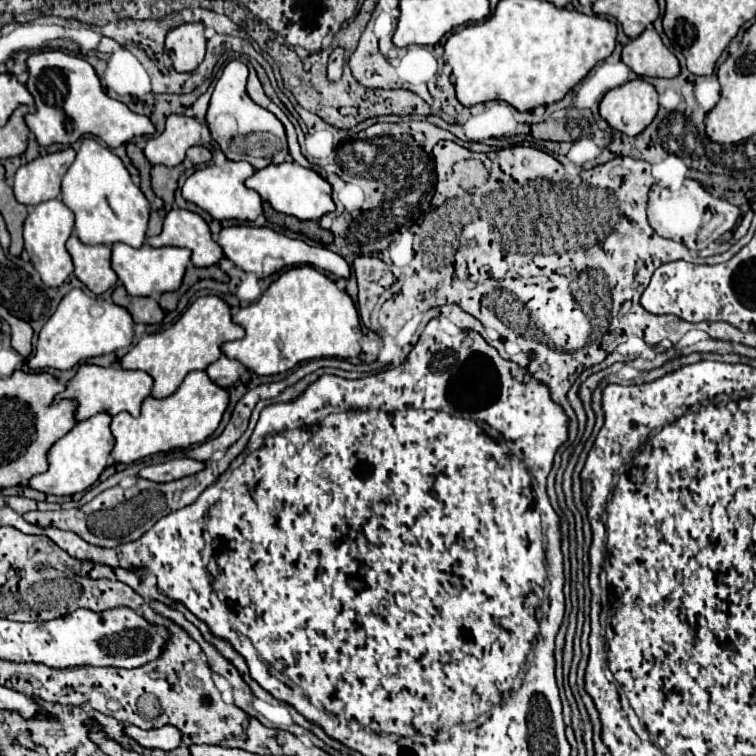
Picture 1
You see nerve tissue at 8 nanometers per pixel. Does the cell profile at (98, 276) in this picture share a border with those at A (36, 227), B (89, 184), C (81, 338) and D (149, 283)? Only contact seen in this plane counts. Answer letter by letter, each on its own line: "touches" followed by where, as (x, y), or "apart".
A: touches (69, 252)
B: touches (89, 244)
C: touches (97, 294)
D: touches (112, 267)

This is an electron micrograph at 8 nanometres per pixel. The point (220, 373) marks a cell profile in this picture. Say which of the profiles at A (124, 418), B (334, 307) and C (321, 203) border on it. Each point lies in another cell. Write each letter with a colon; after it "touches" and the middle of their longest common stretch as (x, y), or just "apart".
A: touches (213, 382)
B: touches (234, 359)
C: apart

